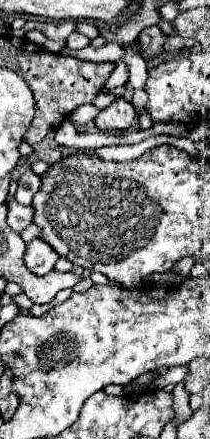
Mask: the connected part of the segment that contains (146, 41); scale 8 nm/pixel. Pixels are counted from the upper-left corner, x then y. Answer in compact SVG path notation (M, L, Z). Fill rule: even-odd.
M150 26L150 28L144 28L138 36L138 44L142 48L142 56L144 60L150 60L154 56L160 54L162 46L164 46L164 40L166 40L166 34L158 28L158 26Z

